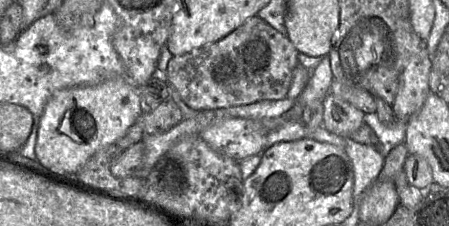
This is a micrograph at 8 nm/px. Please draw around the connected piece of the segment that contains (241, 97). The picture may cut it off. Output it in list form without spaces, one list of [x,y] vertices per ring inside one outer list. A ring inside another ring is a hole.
[[[252,16],[224,38],[183,55],[173,56],[167,76],[171,89],[195,111],[212,111],[249,105],[264,100],[282,100],[288,95],[299,65],[299,52],[287,35],[274,29],[259,16]]]

